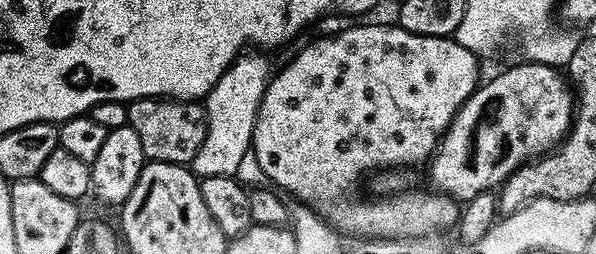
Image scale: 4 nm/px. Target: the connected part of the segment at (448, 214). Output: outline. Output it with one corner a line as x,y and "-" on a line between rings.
396,23
393,24
361,24
358,26
358,28
343,29
342,32
338,34
338,36
325,36
322,38
322,40
311,41
310,44
307,45
306,48
303,49
302,52
299,53
298,56
295,57
294,60
282,70
281,73
278,74
278,76
276,73
276,76
270,81
268,88
265,89
265,97
261,100
261,108
257,112
257,120
253,124
251,156
252,159
257,159
258,166
261,167
263,171
265,171
266,178
270,180
268,183
270,185
276,186
282,193
290,192
290,197
296,198
298,201
302,201
310,206
313,211
315,211
318,216
321,217
321,219
328,223
329,227
336,230
338,233
344,234
345,236
347,234
349,236
361,236
360,238
429,238
434,235
432,232
437,232
440,230
440,228
451,227
452,229
454,225
458,223
458,201
454,200
452,196
444,195
437,190
428,190
429,192
409,192
406,194
406,196
389,196
393,194
385,194
382,195
385,196
382,198
382,200
348,200
348,198
345,197
345,195
347,195
349,192
349,187
351,187
352,184
364,174
364,172
374,171
373,173
376,173
378,170
393,170
389,168
395,167
396,164
417,164
420,162
420,160
422,160
422,162
428,161
430,157
432,157
441,137
444,136
446,132
448,132
449,124
454,120
455,117
457,117
457,111
461,109
463,105
465,105
467,98
471,95
471,93
477,91
479,87
479,79
477,80
477,60
479,60
478,53
467,50
463,46
459,46
459,42
455,38
450,38
447,36
420,36
414,32
408,32
407,29
398,26

